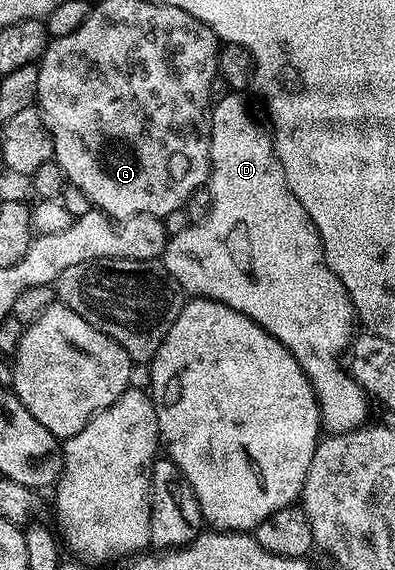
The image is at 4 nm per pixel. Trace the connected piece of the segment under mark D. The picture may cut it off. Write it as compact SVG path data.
M230 93L211 108L211 212L204 223L190 224L183 233L168 238L161 256L162 265L188 296L217 299L245 313L245 317L277 337L277 341L297 357L301 369L310 377L319 398L322 426L331 433L355 431L368 422L369 399L341 368L340 362L337 363L357 327L355 307L325 261L321 237L309 213L305 213L301 201L293 197L285 181L285 169L281 169L275 156L272 136L259 128L243 98L242 94Z

